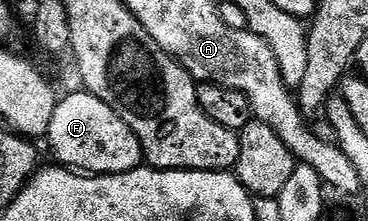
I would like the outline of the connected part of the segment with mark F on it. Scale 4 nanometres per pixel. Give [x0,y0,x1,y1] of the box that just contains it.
[46,90,144,174]

